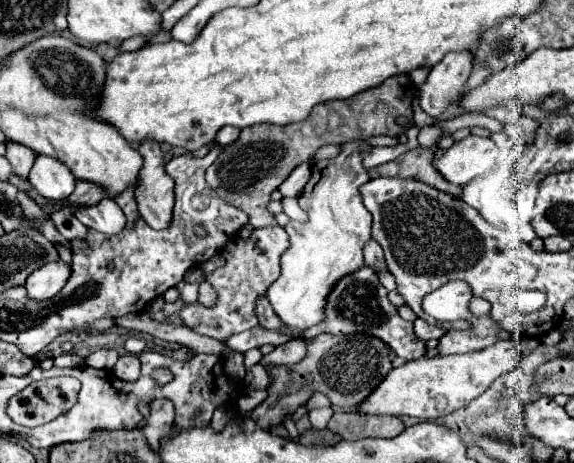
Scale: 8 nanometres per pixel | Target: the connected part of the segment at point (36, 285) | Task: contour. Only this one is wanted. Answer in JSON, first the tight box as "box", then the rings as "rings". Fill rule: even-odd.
{"box":[26,261,70,301],"rings":[[[64,261],[46,263],[42,269],[34,271],[26,281],[26,291],[30,299],[46,301],[52,299],[68,281],[70,267]]]}

